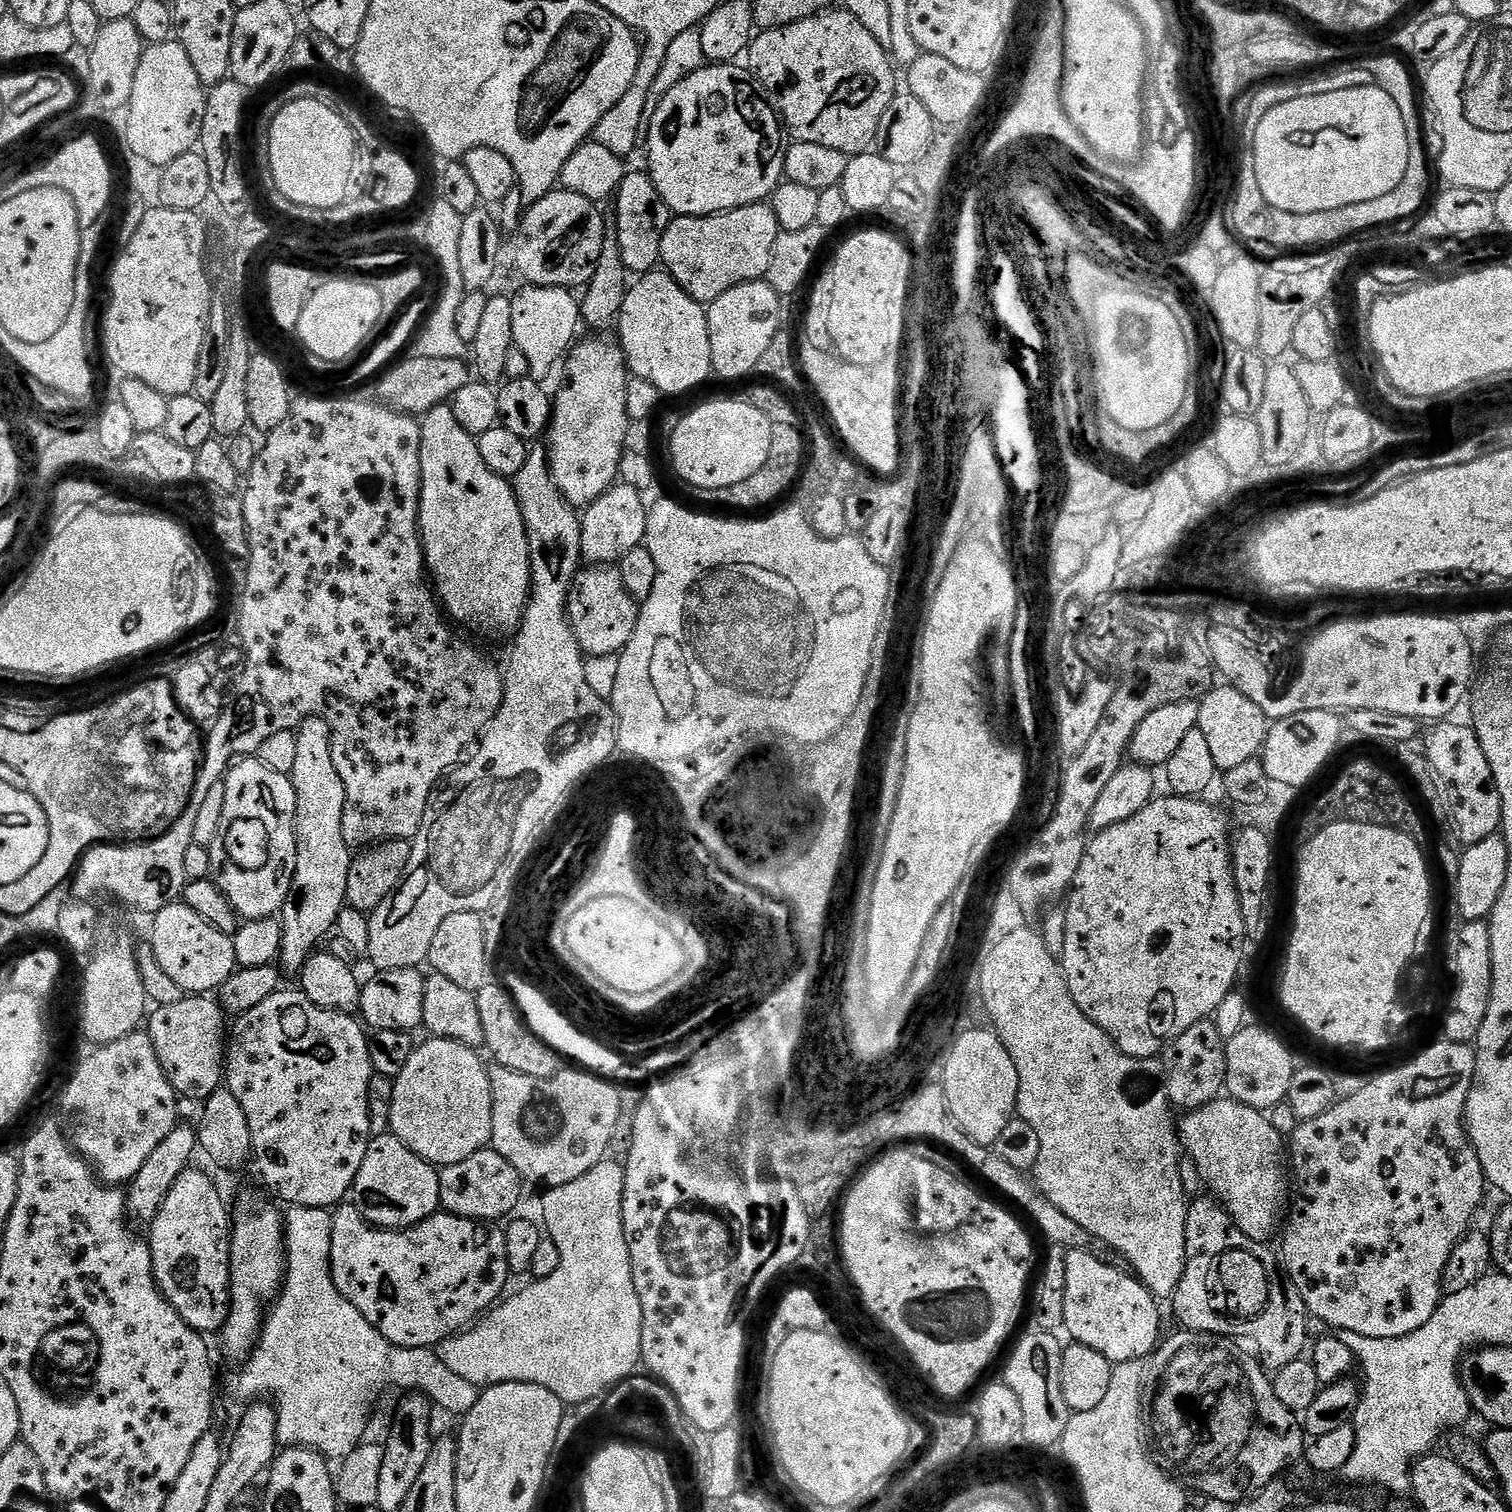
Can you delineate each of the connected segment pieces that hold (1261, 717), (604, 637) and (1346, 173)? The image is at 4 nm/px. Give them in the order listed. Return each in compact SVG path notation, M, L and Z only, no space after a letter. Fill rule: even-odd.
M1231 686L1213 687L1199 701L1200 722L1202 734L1206 734L1206 743L1210 746L1211 754L1221 773L1234 770L1241 762L1248 762L1250 758L1260 756L1264 751L1264 743L1268 737L1270 721L1260 707L1246 694Z
M593 564L581 567L572 580L568 595L568 621L574 630L585 657L619 654L630 642L634 626L638 626L640 604L626 590L622 583L619 567L610 564Z
M1376 84L1294 98L1274 106L1274 110L1260 121L1250 151L1265 202L1290 214L1338 210L1342 206L1382 198L1382 194L1390 194L1390 190L1402 182L1406 166L1410 166L1410 138L1406 134L1406 122L1402 122L1397 103Z

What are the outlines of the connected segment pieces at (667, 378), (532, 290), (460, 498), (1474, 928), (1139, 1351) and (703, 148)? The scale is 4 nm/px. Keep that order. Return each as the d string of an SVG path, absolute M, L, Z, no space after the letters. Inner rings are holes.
M653 270L643 273L636 285L627 289L625 301L618 317L620 336L618 343L624 352L624 362L632 376L646 378L665 397L680 396L699 384L704 384L708 376L713 375L712 359L710 358L710 334L708 333L708 313L705 305L698 303L674 277L663 270Z
M524 286L520 293L512 296L514 306L513 345L530 362L532 376L544 378L544 375L567 357L574 341L576 331L582 328L580 315L581 301L567 288L547 288L546 286Z
M448 402L428 409L420 420L420 546L424 550L426 572L434 585L435 595L438 597L443 611L453 621L456 619L460 624L473 624L474 627L481 628L484 632L515 633L516 629L520 627L524 608L528 604L528 590L532 587L532 563L528 549L528 535L520 504L516 501L516 491L512 489L511 483L505 477L494 474L494 470L490 470L490 466L486 466L486 462L482 462L482 454L478 454L476 437L470 435L460 425L458 418L454 418L454 410L451 403Z
M1469 920L1459 925L1460 933L1456 936L1456 945L1450 951L1456 957L1461 974L1459 992L1456 994L1455 1008L1449 1015L1448 1022L1442 1027L1443 1039L1459 1044L1472 1044L1482 1022L1486 1022L1486 1010L1490 1006L1492 993L1492 933L1489 925L1482 920Z
M1074 1248L1069 1251L1068 1257L1066 1258L1066 1318L1064 1319L1063 1331L1065 1333L1069 1332L1072 1335L1071 1339L1075 1343L1081 1344L1082 1346L1090 1346L1090 1350L1098 1350L1098 1354L1102 1354L1114 1366L1122 1362L1143 1361L1143 1356L1144 1359L1151 1357L1162 1340L1162 1335L1160 1336L1160 1308L1156 1304L1159 1304L1157 1297L1153 1296L1152 1291L1141 1280L1136 1279L1131 1271L1110 1266L1106 1262L1094 1258L1094 1254L1090 1254L1082 1248Z
M735 63L730 64L708 64L690 74L678 86L674 86L669 92L659 97L660 105L653 107L650 112L650 119L646 124L646 142L648 138L648 165L646 171L651 176L658 194L666 202L668 209L676 216L713 216L719 212L729 212L742 206L750 206L767 201L777 186L784 180L784 149L786 147L786 132L782 127L782 117L774 107L769 93L765 92L758 83L755 76L747 67L741 68Z

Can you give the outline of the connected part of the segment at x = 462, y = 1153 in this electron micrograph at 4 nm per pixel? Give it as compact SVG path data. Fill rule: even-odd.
M428 1038L425 1044L413 1047L406 1066L394 1077L394 1098L390 1106L391 1135L399 1138L406 1147L414 1150L433 1166L445 1168L466 1162L470 1154L485 1151L492 1142L492 1096L489 1065L479 1056L476 1048L460 1041Z

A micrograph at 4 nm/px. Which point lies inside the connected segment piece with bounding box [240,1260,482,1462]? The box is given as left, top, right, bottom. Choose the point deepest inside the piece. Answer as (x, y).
(324, 1365)

